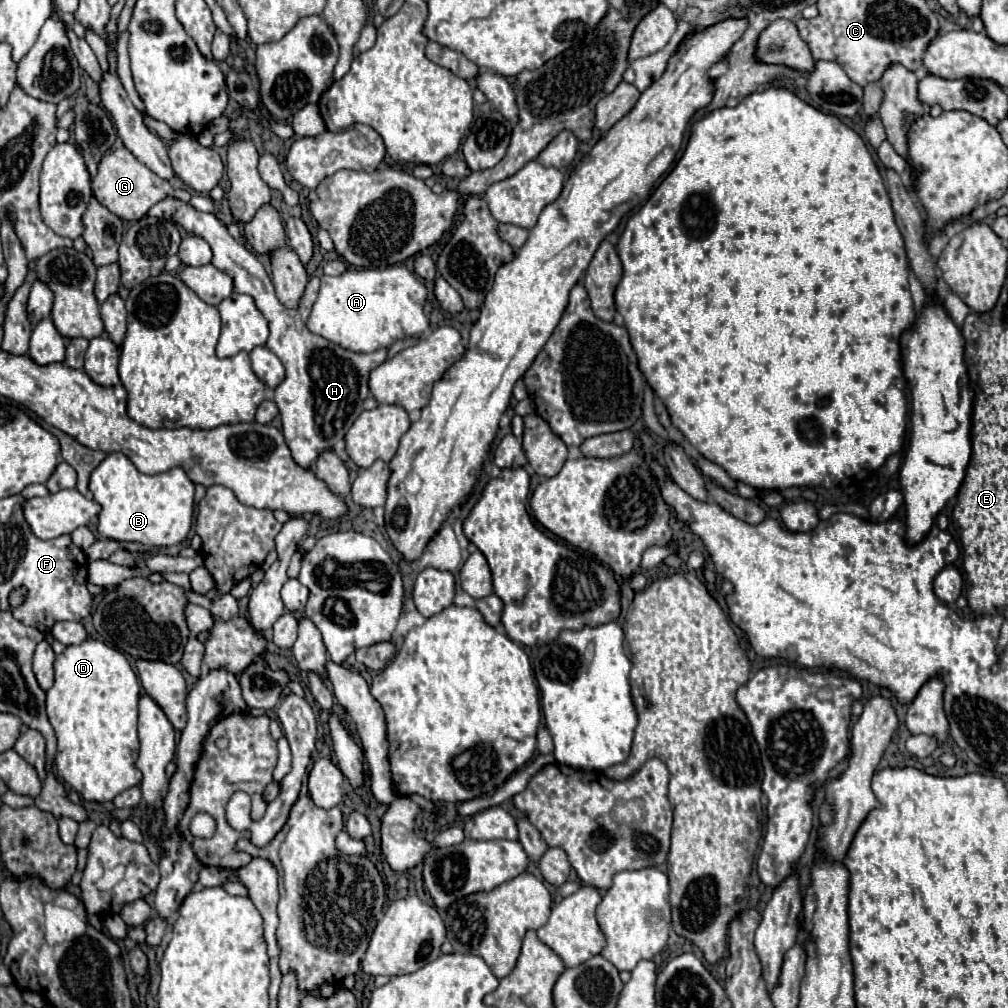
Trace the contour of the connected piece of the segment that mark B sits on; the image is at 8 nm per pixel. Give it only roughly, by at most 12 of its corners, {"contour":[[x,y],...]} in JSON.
{"contour":[[123,452],[91,474],[99,534],[173,546],[193,524],[183,468],[147,476]]}

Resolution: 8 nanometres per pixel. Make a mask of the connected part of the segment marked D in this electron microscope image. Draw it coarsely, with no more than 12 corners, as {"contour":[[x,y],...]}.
{"contour":[[87,638],[57,656],[55,766],[85,800],[141,782],[129,660]]}

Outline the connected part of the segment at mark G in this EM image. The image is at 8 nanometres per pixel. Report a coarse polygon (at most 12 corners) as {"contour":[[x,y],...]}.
{"contour":[[127,148],[103,156],[95,198],[127,222],[187,190],[153,174]]}

